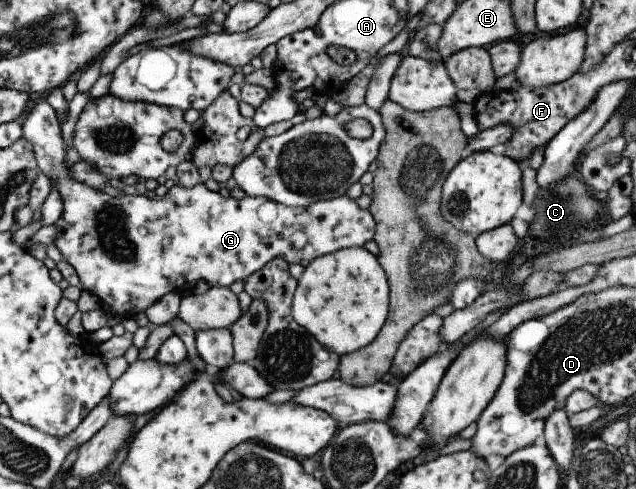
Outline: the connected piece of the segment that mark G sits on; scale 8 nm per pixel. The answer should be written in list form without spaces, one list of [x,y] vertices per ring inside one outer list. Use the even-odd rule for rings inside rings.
[[[36,102],[32,106],[22,122],[21,131],[21,136],[33,150],[38,168],[54,183],[63,204],[60,218],[52,225],[55,228],[53,245],[60,258],[74,268],[79,284],[95,294],[100,305],[106,304],[121,319],[133,318],[167,292],[183,293],[189,290],[198,280],[204,280],[210,287],[229,287],[234,281],[243,281],[271,259],[281,258],[288,264],[305,267],[323,254],[346,247],[362,247],[373,238],[375,224],[372,215],[358,208],[356,201],[346,195],[318,201],[302,209],[264,197],[245,195],[239,200],[222,197],[218,192],[206,189],[202,183],[196,183],[191,187],[172,184],[158,200],[148,199],[144,195],[125,194],[112,198],[98,189],[79,183],[68,174],[69,166],[64,161],[67,148],[54,110],[48,103]]]

